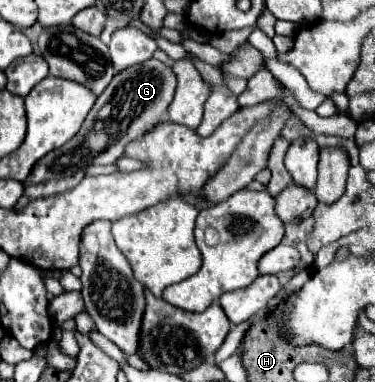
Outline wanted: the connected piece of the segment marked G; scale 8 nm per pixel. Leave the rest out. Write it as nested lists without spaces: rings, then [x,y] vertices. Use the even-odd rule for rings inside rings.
[[[148,59],[144,63],[120,71],[118,75],[114,75],[104,93],[96,99],[78,135],[74,135],[74,139],[70,139],[70,143],[62,145],[58,151],[44,155],[32,167],[30,175],[24,181],[24,187],[44,183],[48,179],[68,177],[72,173],[84,171],[88,165],[94,163],[96,165],[114,163],[118,157],[124,155],[126,143],[154,129],[166,117],[166,109],[174,97],[174,89],[176,89],[176,73],[172,71],[172,67],[168,67],[158,59]]]

